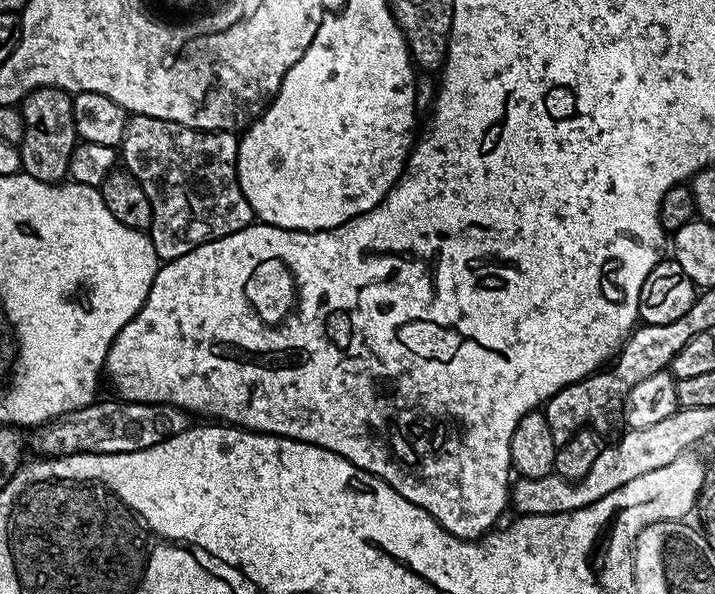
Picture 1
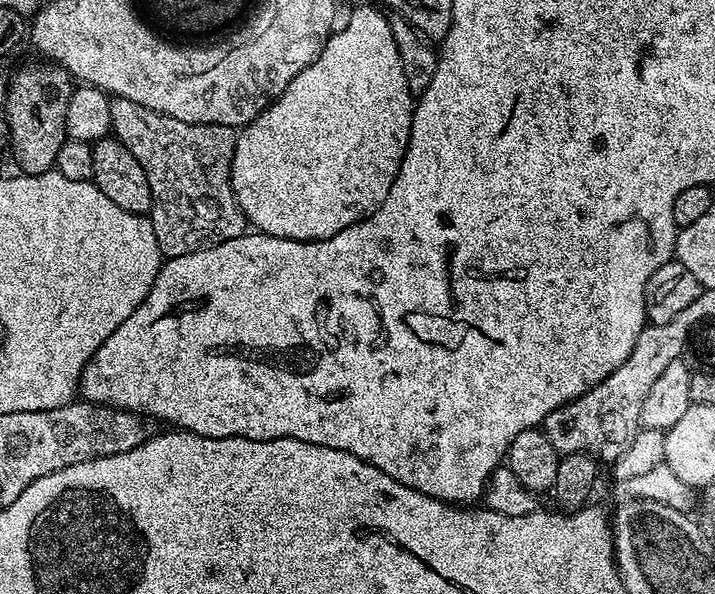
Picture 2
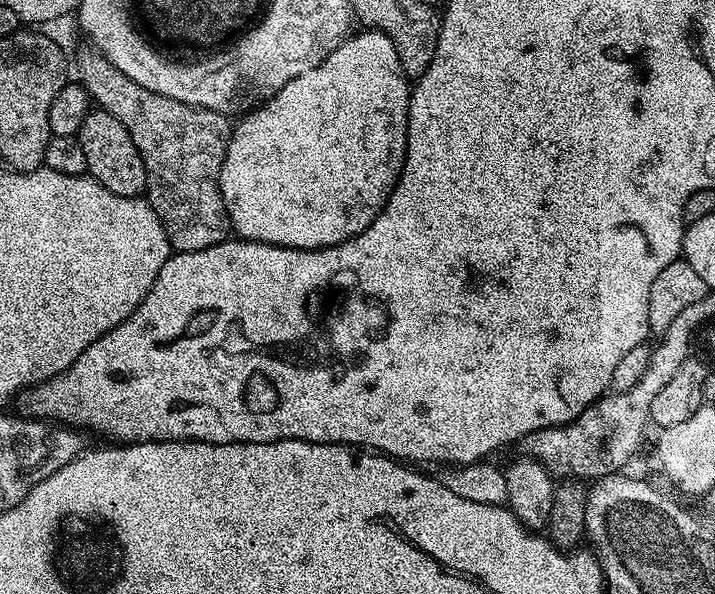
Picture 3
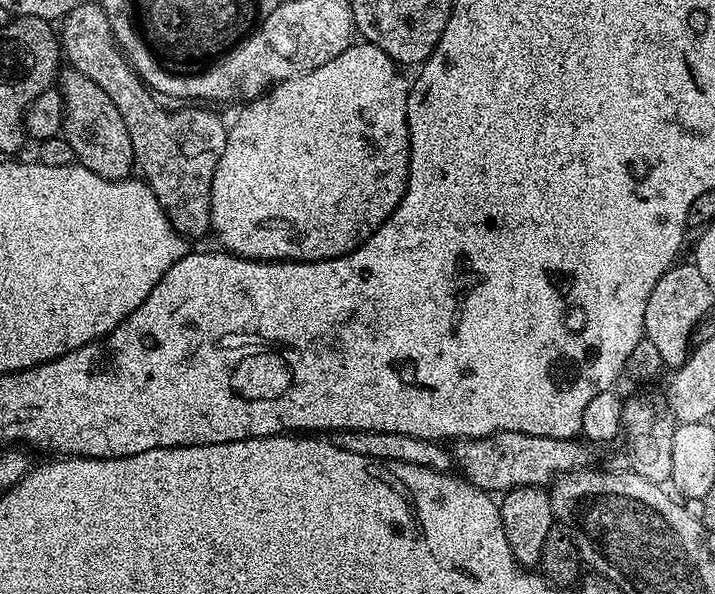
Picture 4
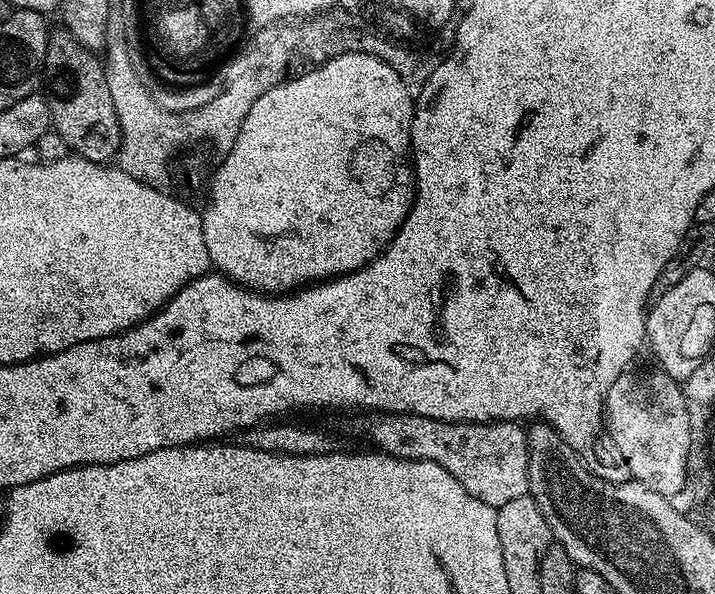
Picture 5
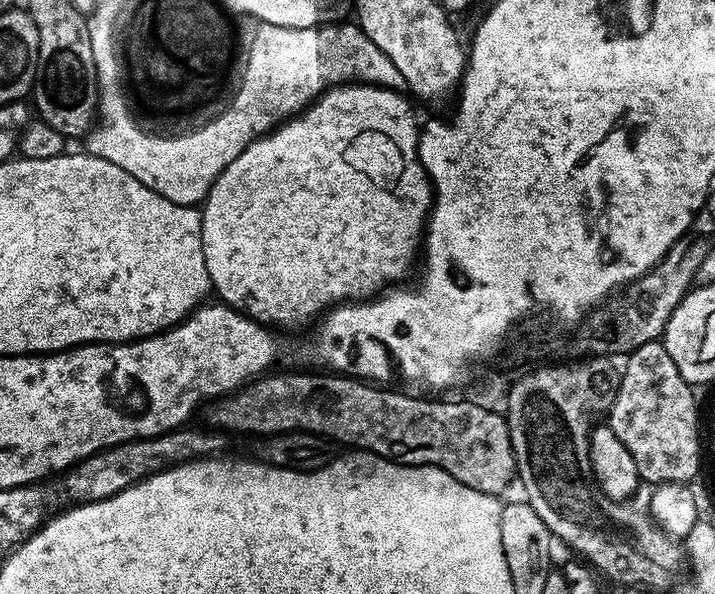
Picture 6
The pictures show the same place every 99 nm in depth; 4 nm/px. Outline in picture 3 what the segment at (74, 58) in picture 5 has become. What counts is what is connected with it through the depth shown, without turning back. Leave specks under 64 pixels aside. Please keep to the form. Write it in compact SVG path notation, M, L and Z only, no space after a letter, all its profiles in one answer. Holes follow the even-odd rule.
M96 108L86 114L78 133L82 151L86 153L87 175L98 181L110 194L139 197L147 189L146 166L134 146L126 126L106 110Z

